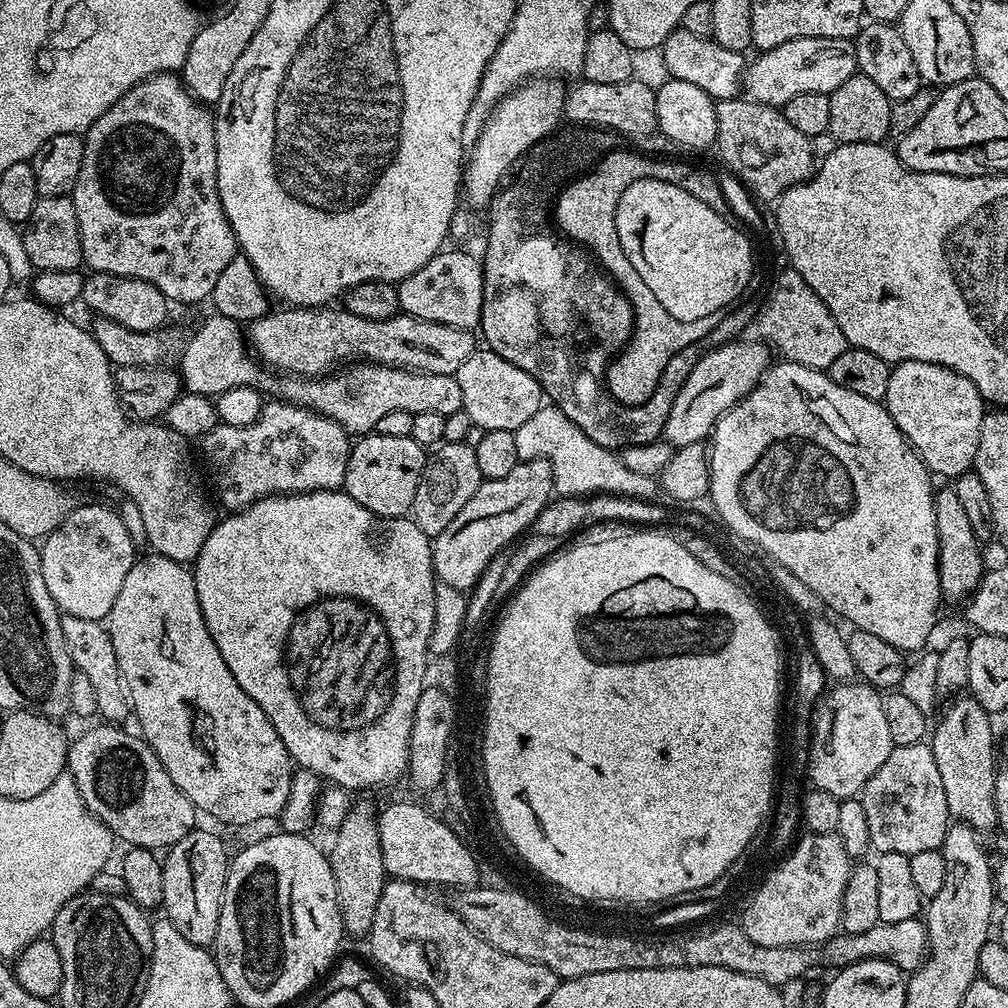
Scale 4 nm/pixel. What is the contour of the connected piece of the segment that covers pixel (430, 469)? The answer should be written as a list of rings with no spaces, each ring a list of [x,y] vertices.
[[[441,443],[427,457],[424,473],[418,482],[418,491],[414,494],[411,519],[429,538],[442,534],[442,530],[454,522],[454,514],[458,514],[458,510],[462,510],[462,506],[474,498],[474,490],[478,490],[480,483],[482,477],[478,470],[476,450],[464,443]]]

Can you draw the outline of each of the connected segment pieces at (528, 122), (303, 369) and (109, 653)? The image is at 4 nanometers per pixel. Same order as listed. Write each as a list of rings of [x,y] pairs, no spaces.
[[[533,78],[515,88],[509,96],[503,96],[495,110],[488,115],[488,121],[475,144],[471,145],[462,168],[462,196],[468,199],[470,207],[487,209],[505,179],[504,172],[511,173],[514,165],[529,149],[551,137],[560,128],[566,95],[565,85],[560,84],[563,83],[556,78]]]
[[[284,306],[281,309],[281,312],[272,310],[268,315],[251,321],[246,328],[246,340],[261,365],[282,374],[319,378],[329,375],[337,365],[344,366],[350,361],[360,361],[369,364],[385,364],[391,368],[407,368],[409,372],[455,376],[458,366],[462,366],[462,362],[466,362],[466,358],[470,358],[470,354],[478,348],[478,340],[476,344],[475,338],[472,337],[473,333],[469,329],[419,320],[407,314],[397,314],[385,320],[375,320],[374,318],[358,318],[358,314],[350,314],[340,306],[323,308]]]
[[[61,615],[62,638],[66,642],[66,650],[72,659],[72,667],[77,672],[86,674],[96,691],[98,713],[105,721],[124,722],[129,719],[130,701],[128,693],[120,679],[118,658],[114,654],[114,642],[110,638],[107,627],[98,620],[83,620],[73,616]]]

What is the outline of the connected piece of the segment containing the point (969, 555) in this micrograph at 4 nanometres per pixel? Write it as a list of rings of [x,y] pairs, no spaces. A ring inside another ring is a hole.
[[[948,486],[935,493],[936,525],[938,526],[938,574],[940,575],[940,594],[945,601],[967,601],[975,592],[981,578],[986,571],[984,556],[980,553],[982,542],[974,538],[974,530],[970,527],[970,521],[966,519],[966,513],[958,498],[955,487]]]

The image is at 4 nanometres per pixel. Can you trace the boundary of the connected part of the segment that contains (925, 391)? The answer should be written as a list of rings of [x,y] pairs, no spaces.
[[[904,360],[892,368],[890,386],[886,386],[882,403],[894,418],[898,430],[902,430],[904,439],[920,455],[920,460],[928,467],[929,473],[937,477],[940,475],[955,478],[975,465],[978,454],[978,434],[982,430],[986,401],[981,396],[978,386],[970,382],[970,378],[958,374],[952,368],[938,366],[934,362]]]

